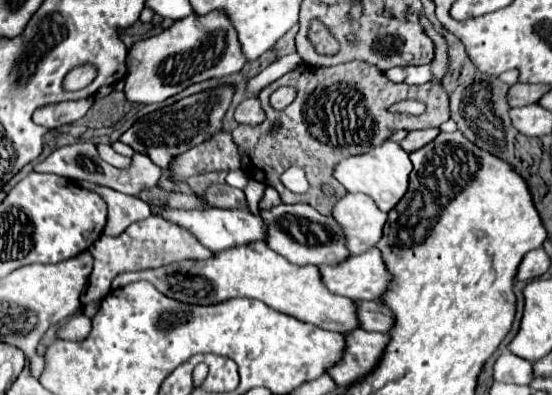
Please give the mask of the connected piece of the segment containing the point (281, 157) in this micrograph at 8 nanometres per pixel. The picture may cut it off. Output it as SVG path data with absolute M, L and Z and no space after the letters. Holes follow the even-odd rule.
M361 60L337 64L331 68L299 66L297 70L263 88L259 100L267 114L267 120L259 126L239 124L233 130L233 140L243 158L243 170L247 172L247 176L265 182L267 186L273 186L285 204L303 202L315 206L325 216L331 214L333 206L329 204L335 204L335 198L327 200L321 194L321 184L331 184L337 190L339 198L347 194L347 190L339 186L339 182L333 178L337 162L373 150L375 146L391 138L391 134L399 128L423 130L431 126L441 126L445 120L449 120L449 94L443 90L443 86L395 84L385 78L385 74L377 70L377 66L365 64ZM281 86L295 88L297 98L285 110L273 110L269 104L269 96ZM403 98L421 100L423 104L427 104L427 110L421 116L391 114L389 106ZM291 166L299 166L307 172L309 190L305 194L293 194L281 184L281 174Z

